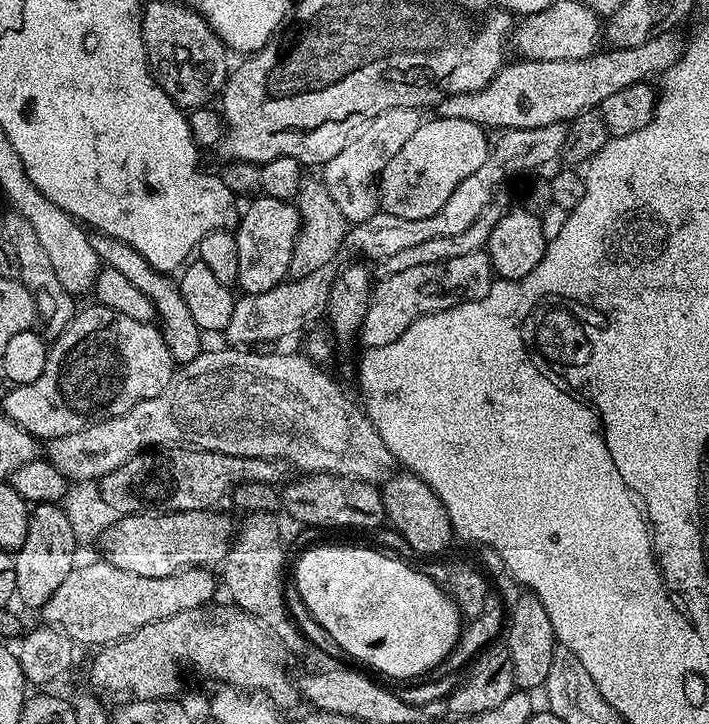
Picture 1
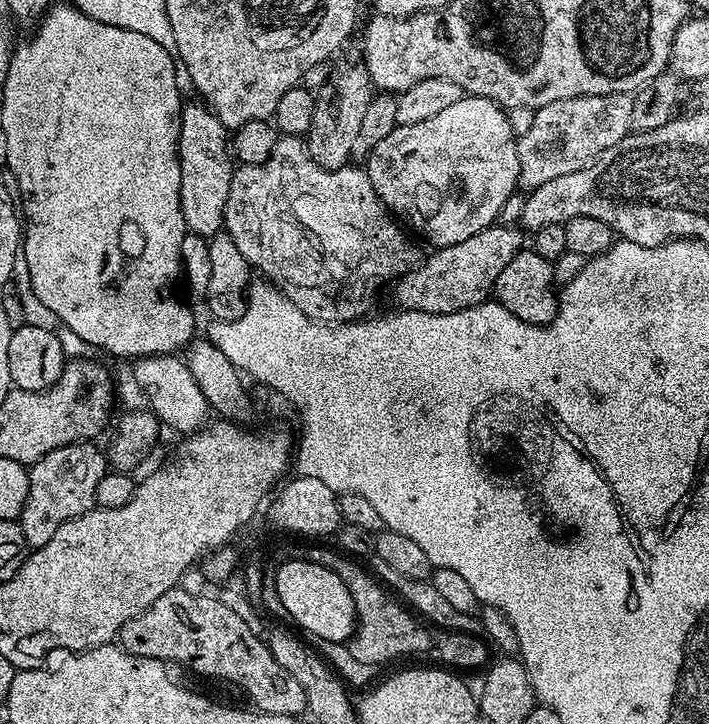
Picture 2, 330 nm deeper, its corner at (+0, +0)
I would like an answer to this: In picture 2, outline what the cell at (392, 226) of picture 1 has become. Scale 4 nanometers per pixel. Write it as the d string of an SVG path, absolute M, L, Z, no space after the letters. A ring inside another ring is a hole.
M626 92L602 94L601 96L575 96L562 102L550 102L546 106L535 109L534 122L530 122L530 130L522 134L516 141L518 150L518 170L520 171L519 187L531 190L542 186L542 182L550 182L553 178L562 178L562 174L574 174L574 170L582 170L594 163L610 146L618 146L622 138L632 132L630 110L632 97Z

